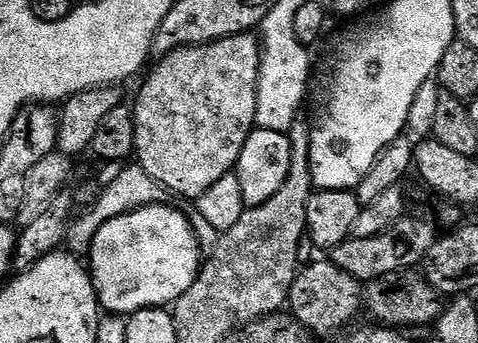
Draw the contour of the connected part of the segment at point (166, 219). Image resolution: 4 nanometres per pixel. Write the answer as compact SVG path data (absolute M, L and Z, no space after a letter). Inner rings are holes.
M160 202L137 207L96 233L88 252L88 270L103 312L129 317L145 307L165 308L194 283L204 259L198 234L184 212L166 206Z

